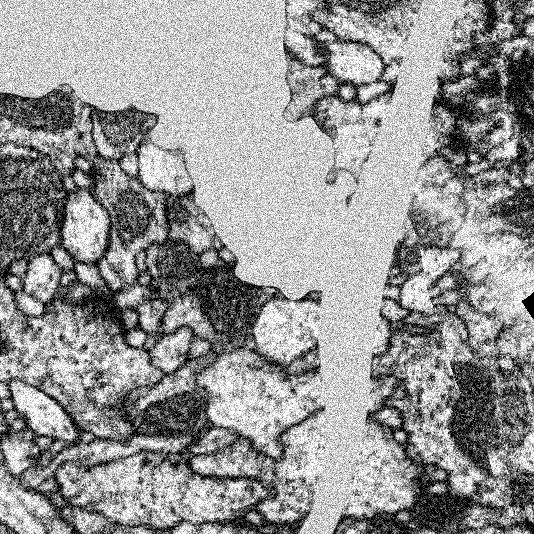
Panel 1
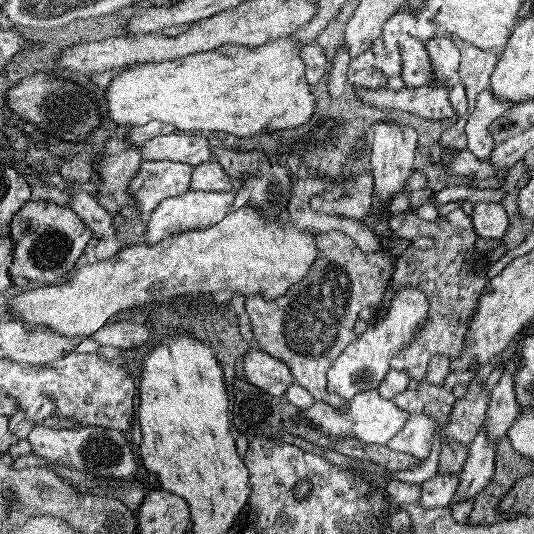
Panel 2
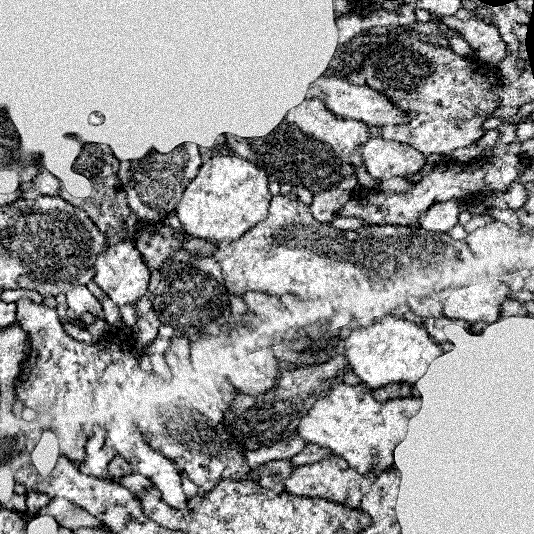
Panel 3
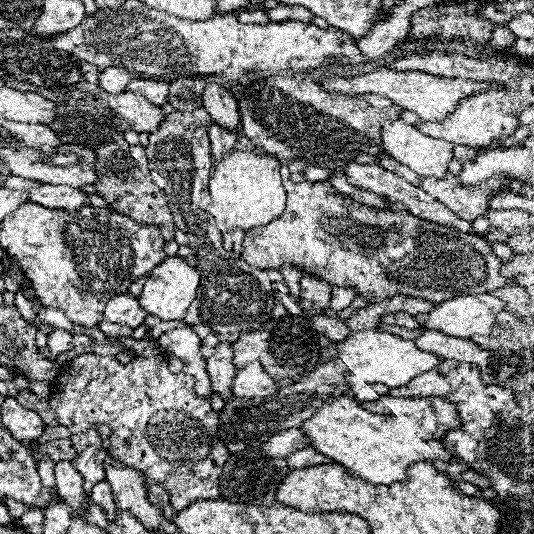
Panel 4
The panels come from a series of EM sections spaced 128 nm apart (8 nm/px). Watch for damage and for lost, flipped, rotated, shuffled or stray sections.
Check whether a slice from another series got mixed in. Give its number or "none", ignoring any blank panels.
2

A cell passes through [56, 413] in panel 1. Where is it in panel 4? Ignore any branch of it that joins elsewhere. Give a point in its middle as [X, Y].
[128, 486]

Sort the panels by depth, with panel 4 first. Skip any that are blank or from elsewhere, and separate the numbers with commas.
4, 3, 1

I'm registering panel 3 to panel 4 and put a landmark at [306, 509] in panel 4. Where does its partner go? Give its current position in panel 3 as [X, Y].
[325, 505]

